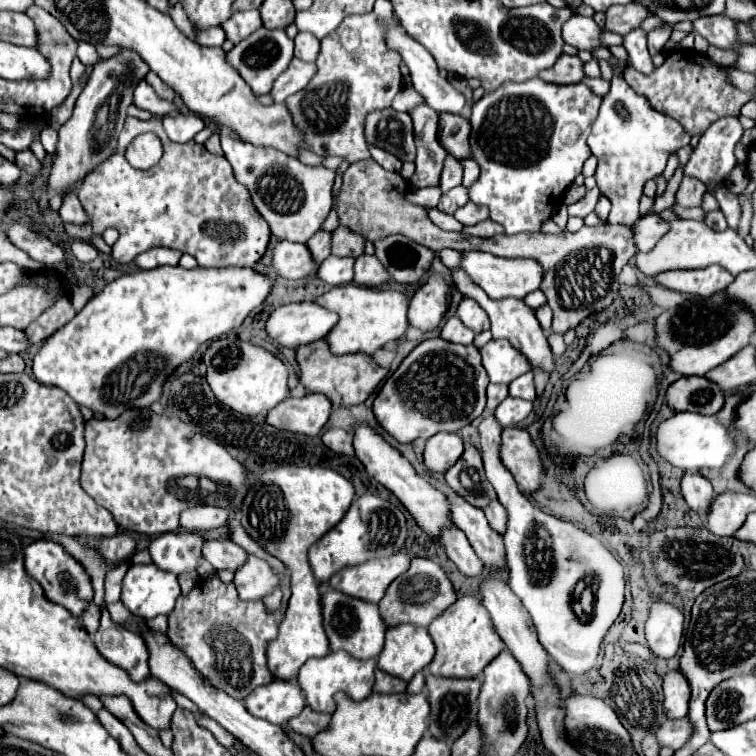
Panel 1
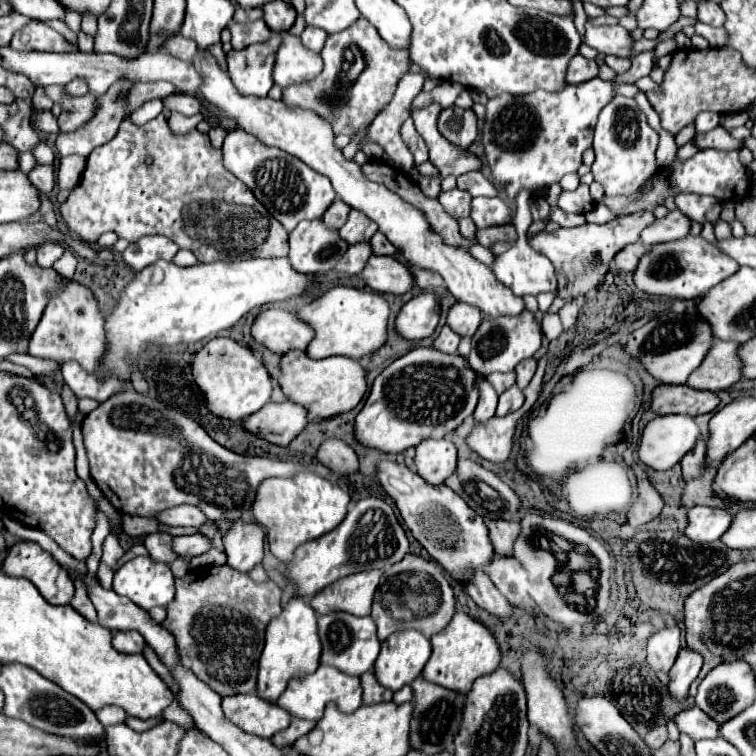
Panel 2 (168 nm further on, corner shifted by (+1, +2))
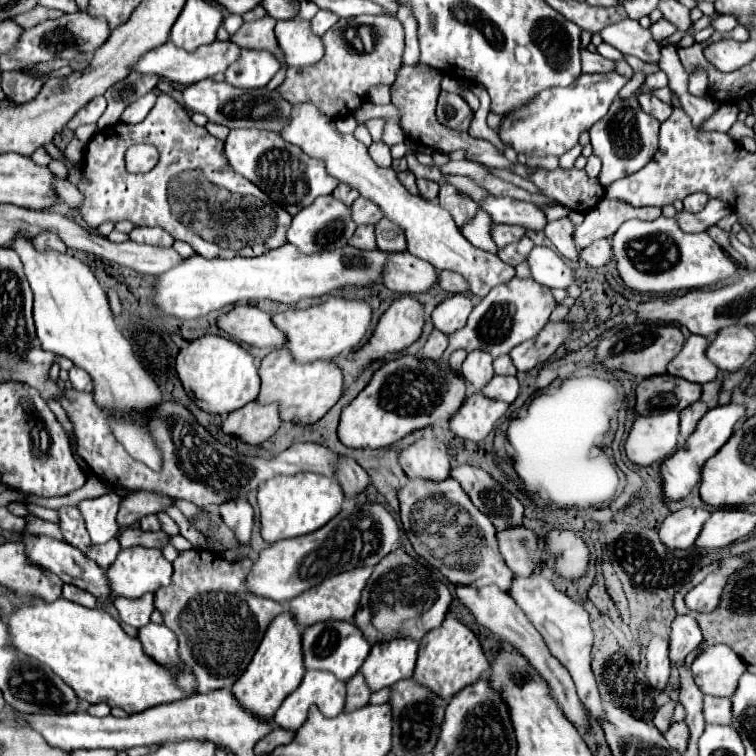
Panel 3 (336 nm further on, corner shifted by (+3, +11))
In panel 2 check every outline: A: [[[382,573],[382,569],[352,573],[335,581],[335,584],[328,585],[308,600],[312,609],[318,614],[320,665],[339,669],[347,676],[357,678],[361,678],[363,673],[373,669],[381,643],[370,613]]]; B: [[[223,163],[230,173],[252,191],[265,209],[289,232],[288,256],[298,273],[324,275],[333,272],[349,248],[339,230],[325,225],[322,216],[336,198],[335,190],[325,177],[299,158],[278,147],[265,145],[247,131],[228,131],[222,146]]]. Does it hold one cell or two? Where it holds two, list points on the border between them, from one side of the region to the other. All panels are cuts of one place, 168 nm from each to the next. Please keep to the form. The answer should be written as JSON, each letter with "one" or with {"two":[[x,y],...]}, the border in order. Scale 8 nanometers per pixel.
{"A":{"two":[[318,615],[341,611],[348,612],[354,616],[369,616]]},"B":{"two":[[321,218],[303,219],[289,232]]}}

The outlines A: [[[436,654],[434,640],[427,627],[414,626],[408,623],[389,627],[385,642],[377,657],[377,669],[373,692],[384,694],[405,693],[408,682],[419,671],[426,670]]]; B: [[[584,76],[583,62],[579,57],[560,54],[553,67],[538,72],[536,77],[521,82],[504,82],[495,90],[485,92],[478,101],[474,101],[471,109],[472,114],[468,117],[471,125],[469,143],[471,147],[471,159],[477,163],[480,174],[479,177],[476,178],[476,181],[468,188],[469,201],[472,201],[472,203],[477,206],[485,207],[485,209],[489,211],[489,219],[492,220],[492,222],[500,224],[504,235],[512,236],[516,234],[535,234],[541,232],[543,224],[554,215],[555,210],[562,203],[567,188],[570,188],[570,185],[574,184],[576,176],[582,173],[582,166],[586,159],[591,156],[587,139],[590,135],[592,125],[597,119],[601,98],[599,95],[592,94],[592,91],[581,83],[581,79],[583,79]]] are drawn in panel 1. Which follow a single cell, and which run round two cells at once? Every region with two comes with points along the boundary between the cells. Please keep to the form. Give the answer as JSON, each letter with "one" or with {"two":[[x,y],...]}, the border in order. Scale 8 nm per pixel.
{"A":{"two":[[377,668],[400,676],[407,682]]},"B":{"two":[[536,76],[558,85],[570,84],[576,81],[580,82]]}}

